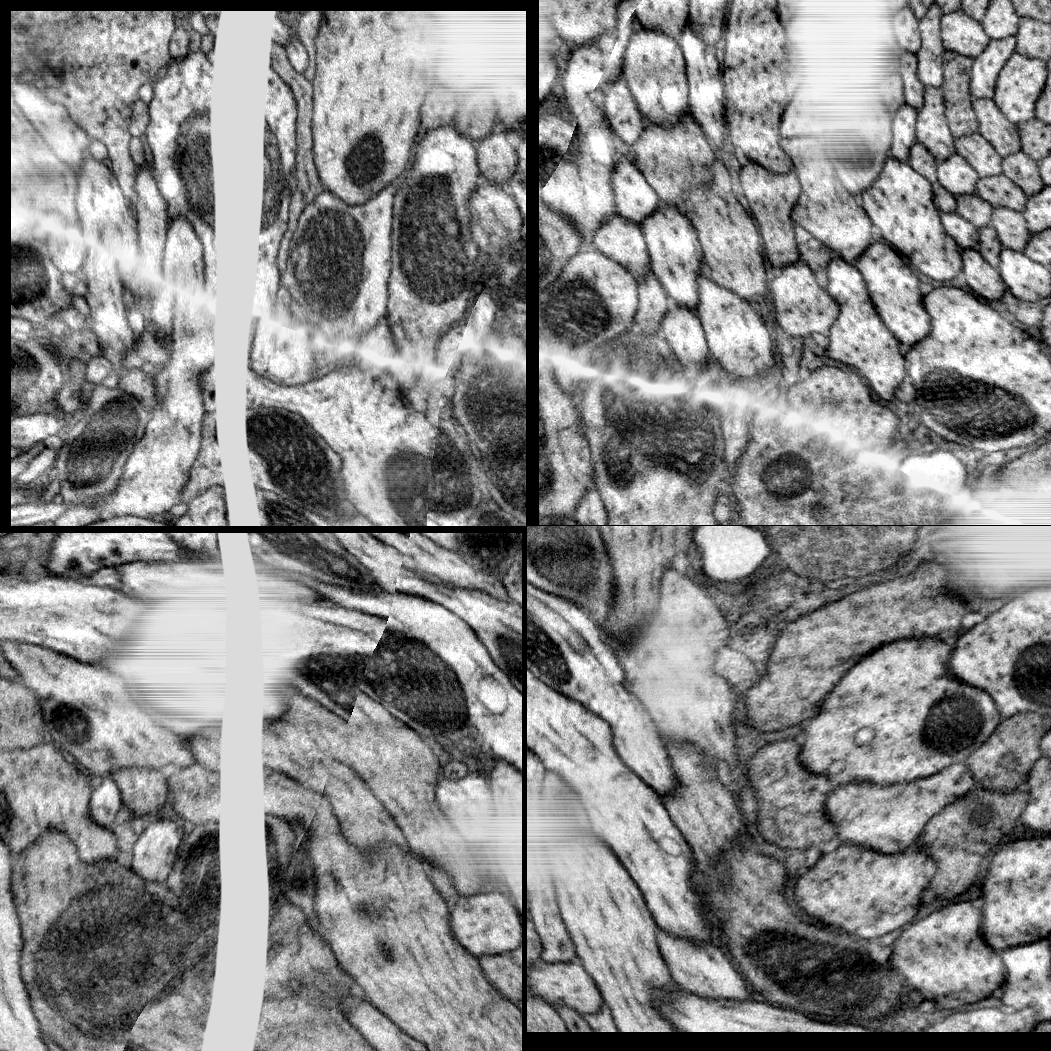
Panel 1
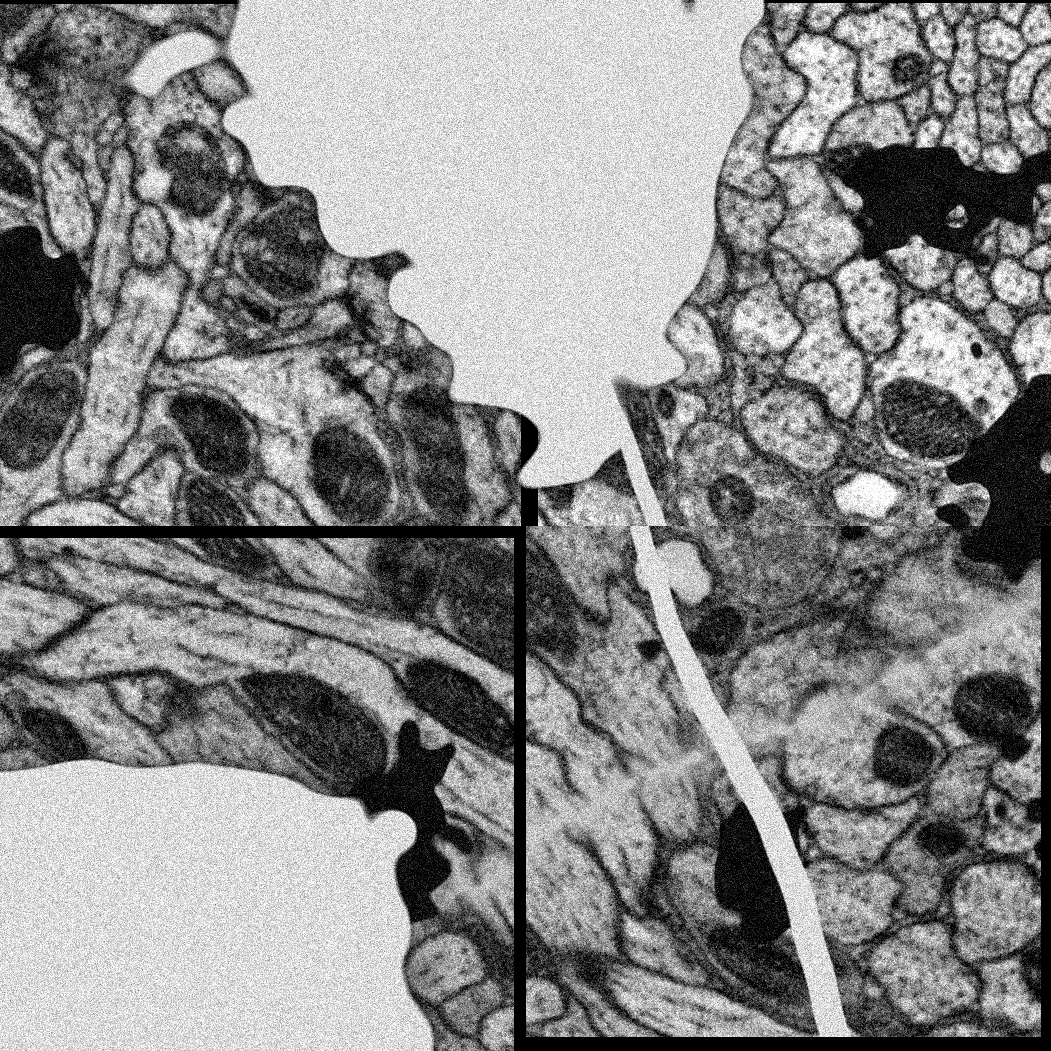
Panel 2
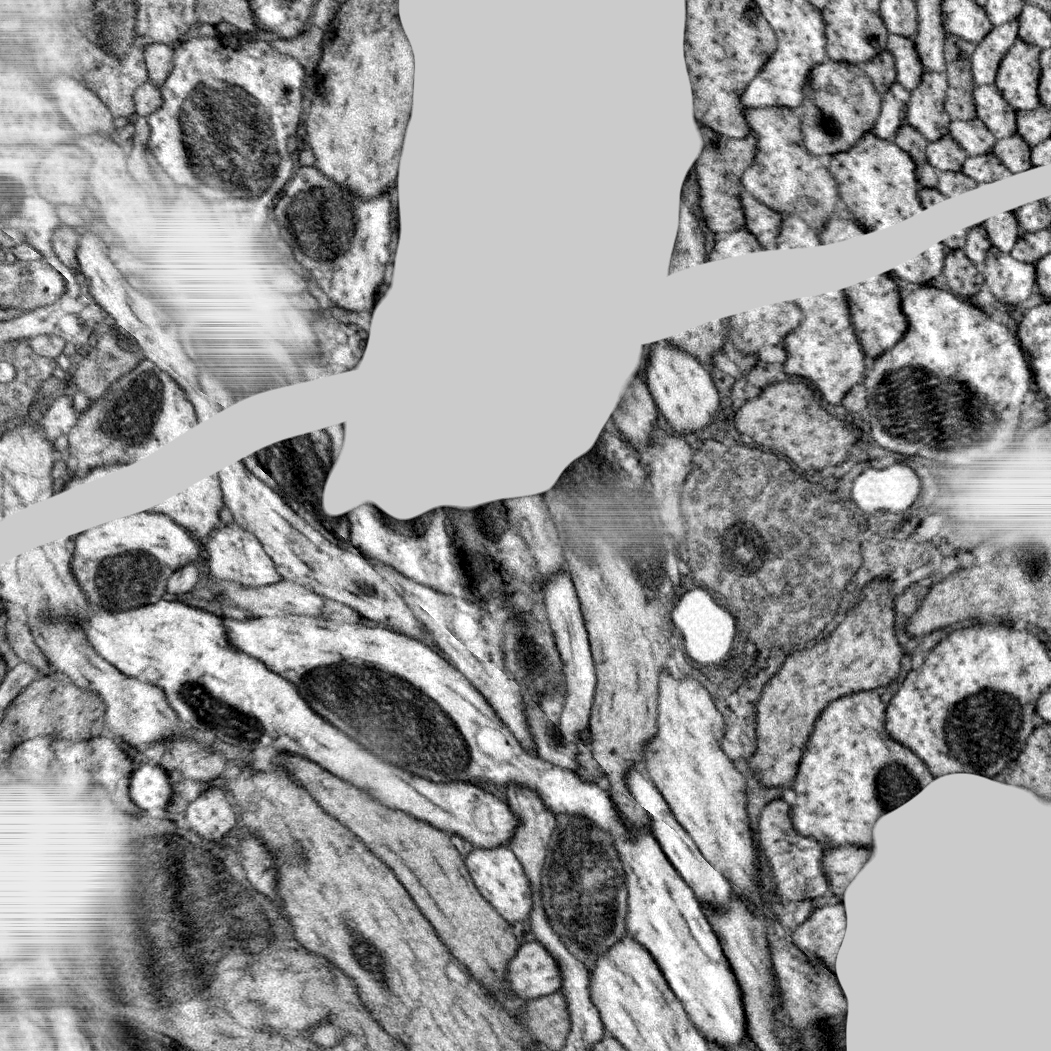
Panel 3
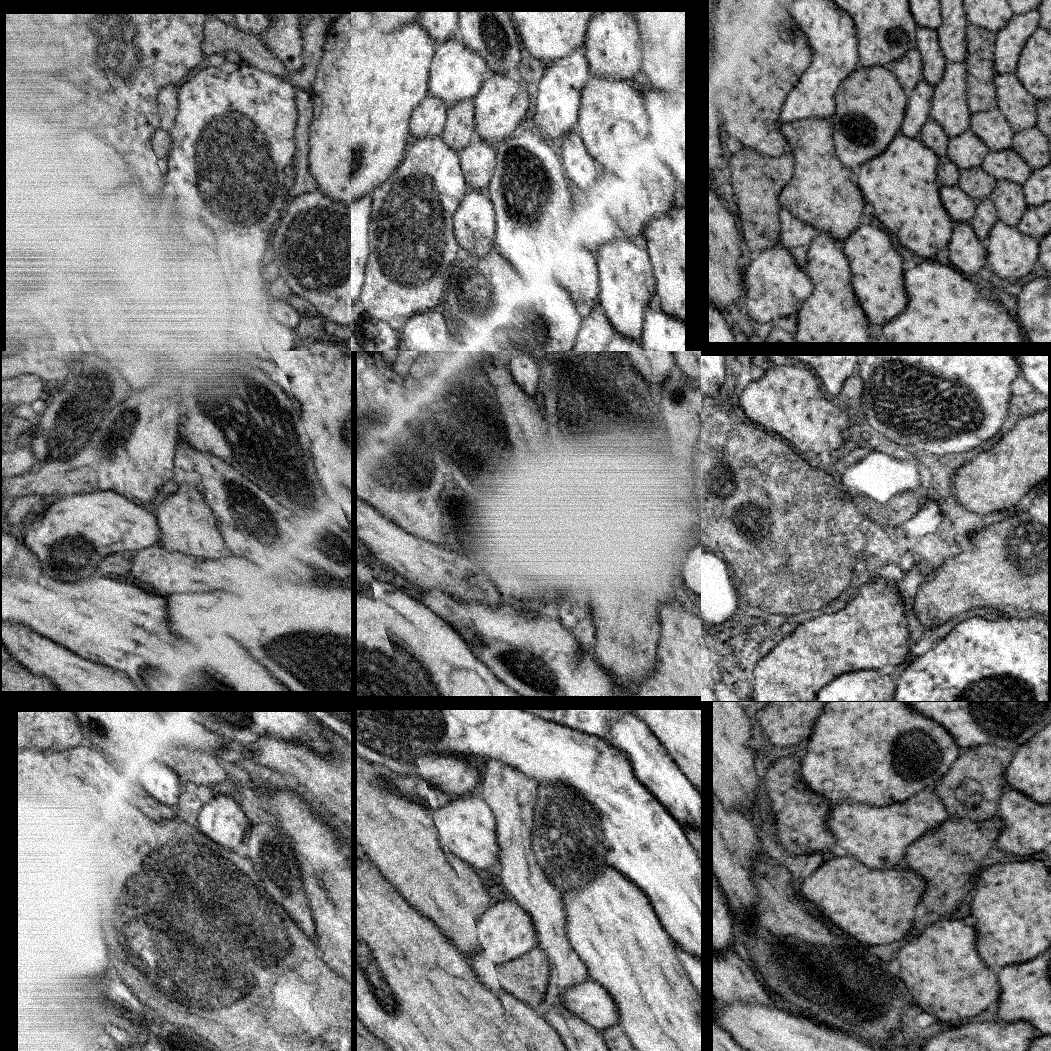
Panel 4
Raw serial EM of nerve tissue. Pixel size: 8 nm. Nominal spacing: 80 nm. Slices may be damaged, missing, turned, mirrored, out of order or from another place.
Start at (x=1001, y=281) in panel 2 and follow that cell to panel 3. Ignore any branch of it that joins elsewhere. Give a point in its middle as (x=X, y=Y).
(x=1011, y=281)

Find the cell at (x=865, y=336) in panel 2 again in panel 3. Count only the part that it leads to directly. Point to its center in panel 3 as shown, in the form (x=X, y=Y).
(x=872, y=296)

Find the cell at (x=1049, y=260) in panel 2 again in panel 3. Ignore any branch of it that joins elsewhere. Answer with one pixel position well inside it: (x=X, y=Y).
(x=1030, y=246)

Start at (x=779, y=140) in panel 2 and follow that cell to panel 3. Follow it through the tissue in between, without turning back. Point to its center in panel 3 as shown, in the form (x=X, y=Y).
(x=798, y=24)

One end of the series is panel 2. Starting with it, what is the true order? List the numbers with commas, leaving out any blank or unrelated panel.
2, 1, 4, 3

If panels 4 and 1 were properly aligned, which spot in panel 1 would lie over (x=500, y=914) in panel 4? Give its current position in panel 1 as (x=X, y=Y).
(x=497, y=904)

